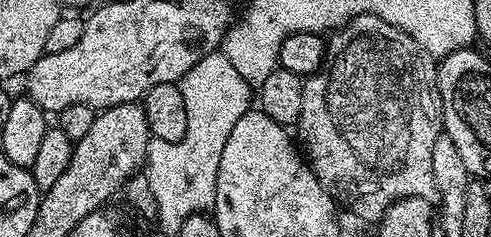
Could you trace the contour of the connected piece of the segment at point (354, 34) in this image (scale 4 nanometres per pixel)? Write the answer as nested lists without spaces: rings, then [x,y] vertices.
[[[355,16],[343,25],[339,30],[333,31],[326,40],[326,63],[319,72],[312,73],[304,80],[302,90],[302,114],[300,121],[295,125],[295,131],[300,131],[298,144],[303,155],[312,167],[312,172],[322,182],[322,186],[332,195],[333,200],[341,209],[349,208],[360,220],[379,221],[384,209],[389,208],[396,200],[402,198],[426,198],[435,201],[437,199],[436,183],[434,182],[434,142],[442,135],[444,115],[442,114],[442,98],[438,90],[438,78],[436,77],[437,57],[426,54],[410,34],[398,30],[398,26],[390,26],[390,22],[382,22],[377,16]]]

